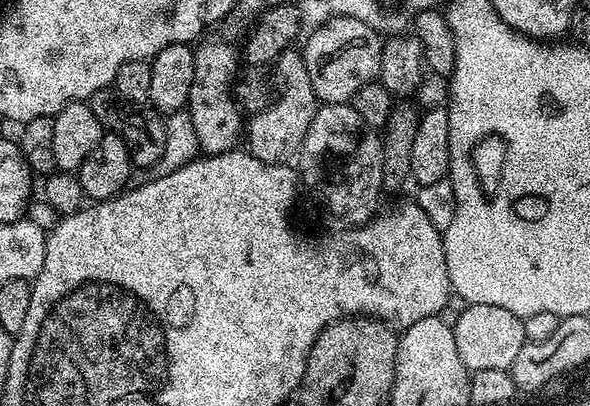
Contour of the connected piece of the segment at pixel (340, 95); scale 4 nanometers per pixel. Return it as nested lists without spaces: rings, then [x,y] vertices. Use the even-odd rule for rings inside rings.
[[[341,16],[331,19],[311,32],[300,53],[319,103],[346,104],[360,88],[364,88],[364,84],[378,78],[383,39],[378,38],[379,31],[364,20]]]

